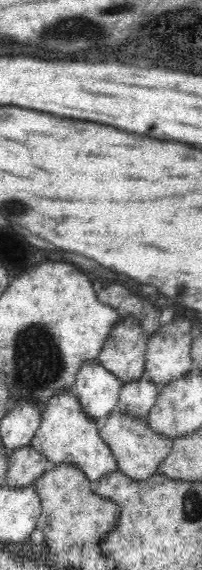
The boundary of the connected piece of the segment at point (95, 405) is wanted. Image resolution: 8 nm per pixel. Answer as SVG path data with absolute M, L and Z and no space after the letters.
M89 360L78 370L75 385L75 395L84 414L101 426L118 406L122 387L120 379L97 360Z

